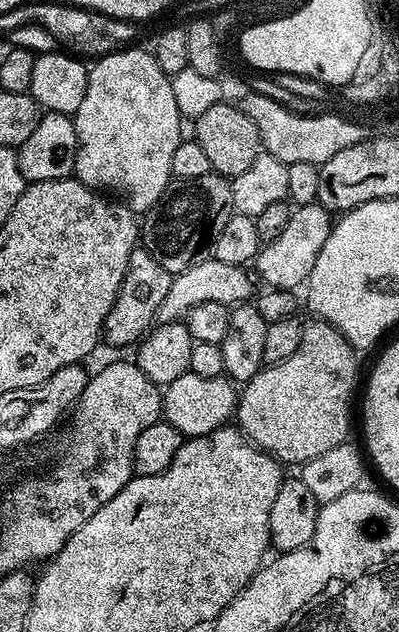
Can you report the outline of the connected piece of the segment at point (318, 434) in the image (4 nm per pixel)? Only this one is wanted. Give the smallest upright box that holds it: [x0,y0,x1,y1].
[235,319,357,467]

